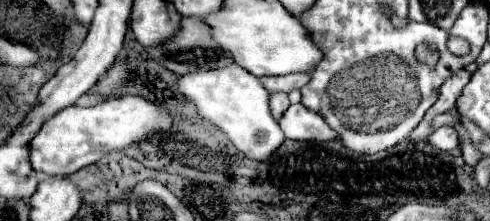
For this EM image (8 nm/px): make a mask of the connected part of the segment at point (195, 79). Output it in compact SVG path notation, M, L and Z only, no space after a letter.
M224 66L214 70L196 70L178 76L176 94L184 96L198 110L198 116L218 126L226 138L248 158L266 160L272 152L276 152L286 140L278 122L270 114L268 106L268 90L260 84L260 80L240 66Z

